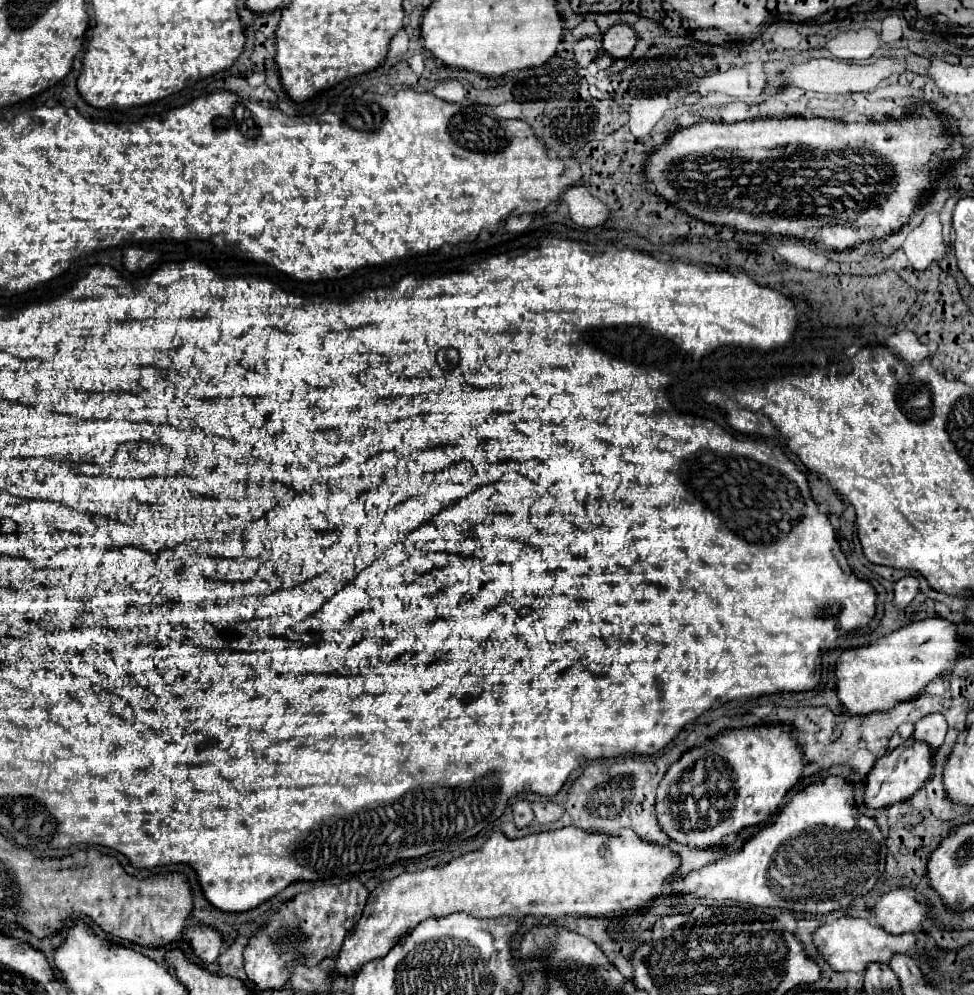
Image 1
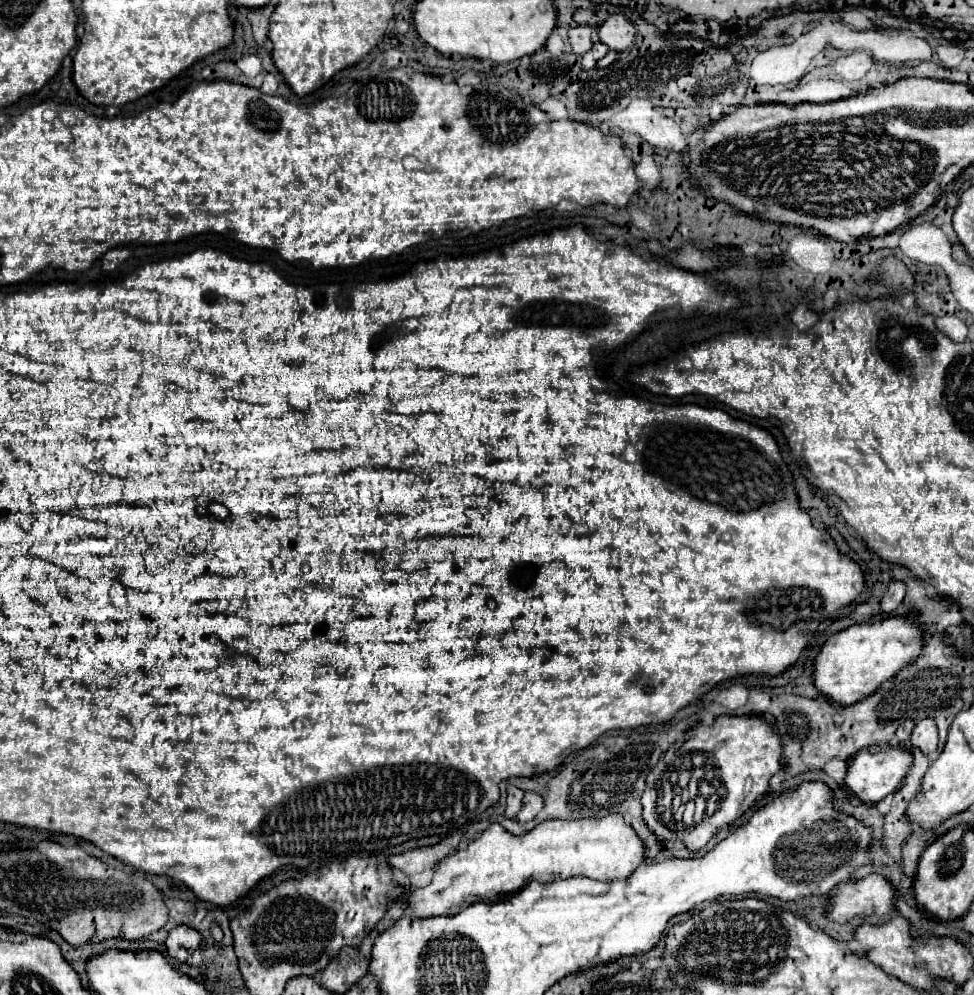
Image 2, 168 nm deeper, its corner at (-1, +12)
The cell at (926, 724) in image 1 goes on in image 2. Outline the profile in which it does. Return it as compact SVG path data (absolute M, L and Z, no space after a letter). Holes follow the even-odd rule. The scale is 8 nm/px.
M932 718L918 720L912 730L912 746L922 752L934 752L938 746L938 728Z

